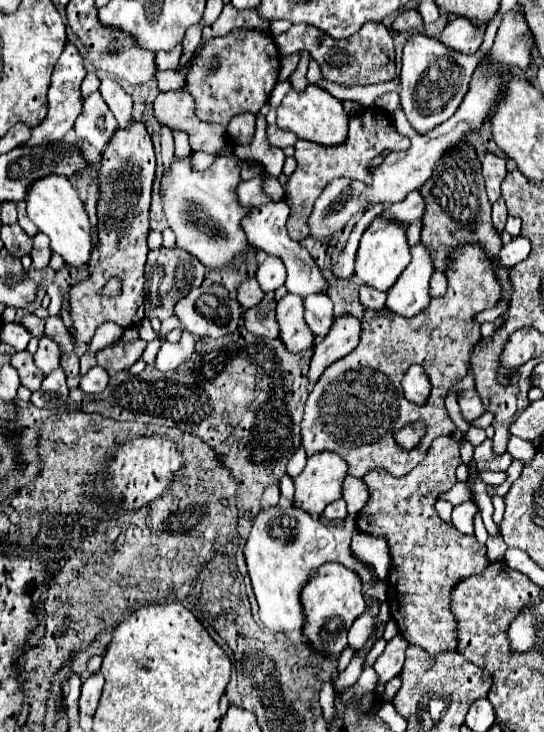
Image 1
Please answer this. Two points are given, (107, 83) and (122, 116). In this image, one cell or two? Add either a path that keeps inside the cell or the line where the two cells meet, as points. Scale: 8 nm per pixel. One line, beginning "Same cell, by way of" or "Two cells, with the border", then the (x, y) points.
Same cell, by way of (110, 100)

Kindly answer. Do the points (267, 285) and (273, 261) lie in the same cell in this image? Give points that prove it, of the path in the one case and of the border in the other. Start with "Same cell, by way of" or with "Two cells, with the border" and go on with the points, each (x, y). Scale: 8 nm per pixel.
Same cell, by way of (266, 281)

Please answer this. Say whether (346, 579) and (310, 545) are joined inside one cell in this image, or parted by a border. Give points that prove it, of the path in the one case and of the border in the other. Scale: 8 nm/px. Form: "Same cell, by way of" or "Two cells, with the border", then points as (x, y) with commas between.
Two cells, with the border (302, 592), (304, 586), (308, 584), (310, 578), (322, 564), (338, 561), (360, 575), (363, 595), (367, 603)

